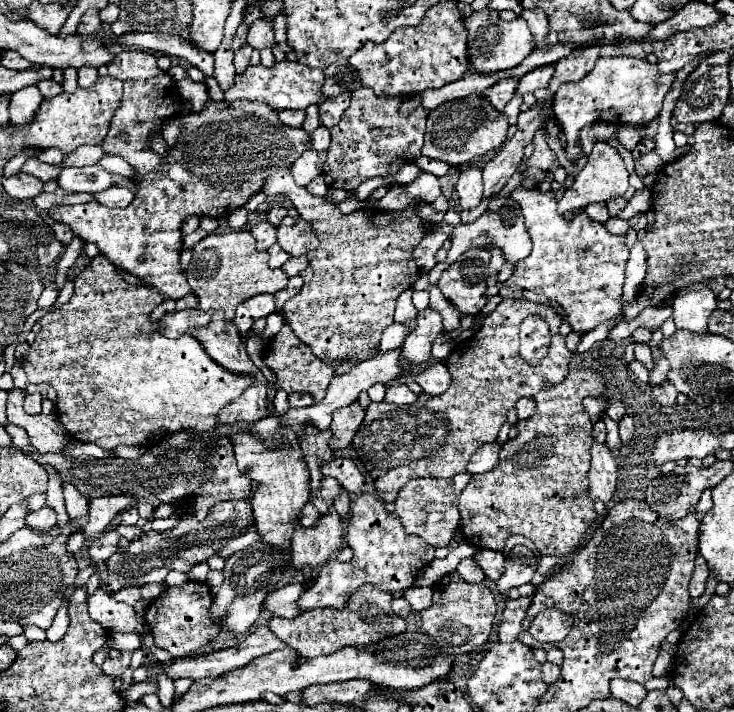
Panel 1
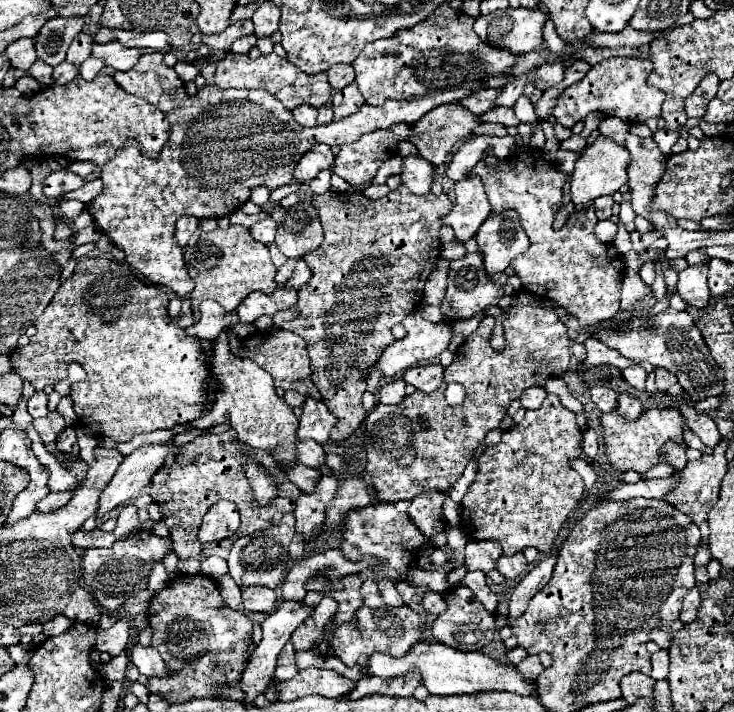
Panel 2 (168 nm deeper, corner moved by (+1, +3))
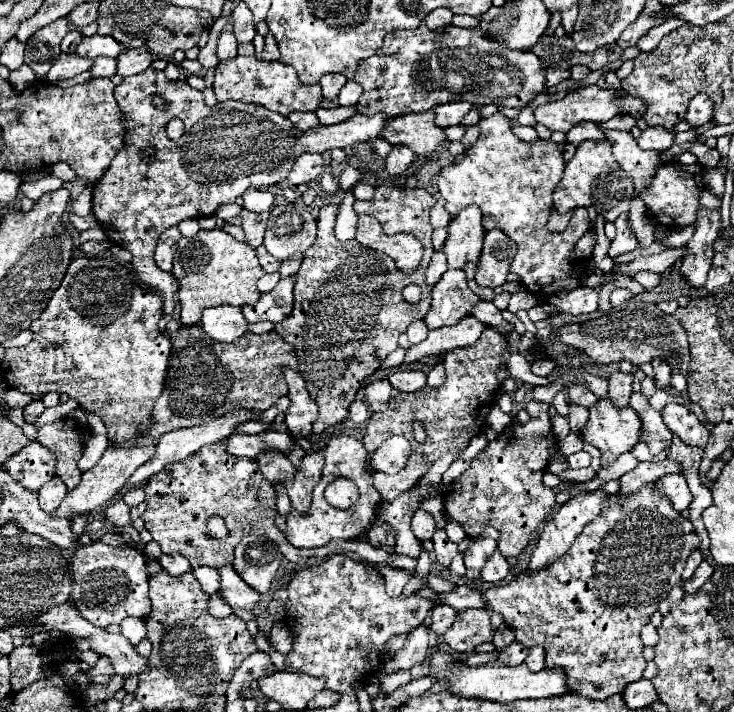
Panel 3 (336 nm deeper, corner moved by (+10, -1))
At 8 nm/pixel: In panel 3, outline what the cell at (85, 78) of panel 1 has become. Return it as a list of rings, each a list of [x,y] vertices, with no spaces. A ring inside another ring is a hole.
[[[94,58],[90,74],[92,78],[98,78],[98,76],[110,78],[112,74],[116,74],[116,60],[114,58]]]

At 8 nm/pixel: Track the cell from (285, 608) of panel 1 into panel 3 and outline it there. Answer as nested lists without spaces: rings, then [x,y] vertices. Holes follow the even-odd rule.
[[[228,564],[220,568],[220,592],[224,594],[226,602],[232,606],[232,610],[248,610],[252,612],[262,602],[262,594],[258,594],[254,588],[250,588]]]

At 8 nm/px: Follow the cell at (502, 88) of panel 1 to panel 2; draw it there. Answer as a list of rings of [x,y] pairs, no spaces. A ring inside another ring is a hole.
[[[483,88],[483,90],[477,90],[465,98],[459,100],[459,104],[469,110],[471,114],[479,116],[483,112],[487,112],[489,108],[495,106],[495,98],[499,96],[499,90],[493,90],[493,88]]]

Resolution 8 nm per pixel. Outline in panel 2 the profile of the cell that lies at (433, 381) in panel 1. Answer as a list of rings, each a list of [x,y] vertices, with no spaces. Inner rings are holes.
[[[421,364],[413,366],[403,374],[407,384],[413,384],[417,390],[435,392],[443,380],[443,366],[441,364]]]

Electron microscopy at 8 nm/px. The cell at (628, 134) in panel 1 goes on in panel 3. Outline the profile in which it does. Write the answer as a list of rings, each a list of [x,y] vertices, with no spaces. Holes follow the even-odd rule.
[[[580,122],[580,124],[576,124],[576,126],[566,134],[566,138],[568,138],[568,142],[574,144],[574,146],[578,146],[578,144],[584,142],[584,140],[606,140],[604,132],[602,132],[596,124],[592,124],[592,122]]]

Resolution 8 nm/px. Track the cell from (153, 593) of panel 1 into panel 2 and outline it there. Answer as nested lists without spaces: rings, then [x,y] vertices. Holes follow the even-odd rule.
[[[157,562],[155,568],[153,568],[153,572],[151,572],[149,588],[147,588],[147,590],[153,592],[153,594],[157,594],[157,592],[161,592],[161,590],[167,586],[167,582],[169,582],[169,574],[167,574],[167,570],[165,570],[163,562]]]

